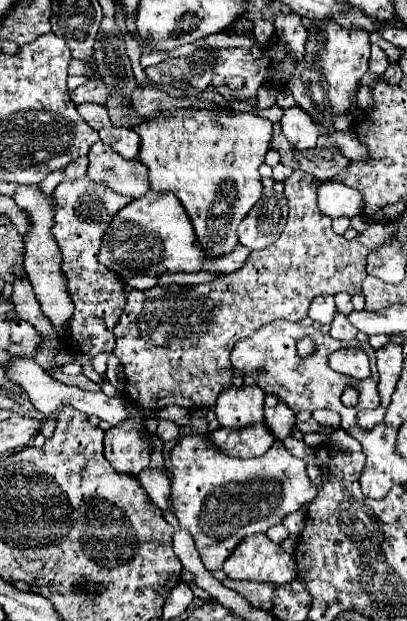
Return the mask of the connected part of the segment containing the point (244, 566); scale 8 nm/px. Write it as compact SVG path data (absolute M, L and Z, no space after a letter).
M250 535L246 537L234 553L224 561L222 571L228 579L234 581L258 581L258 583L272 583L272 585L284 585L292 583L298 575L298 567L294 563L294 557L286 553L280 545L272 543L266 535Z

